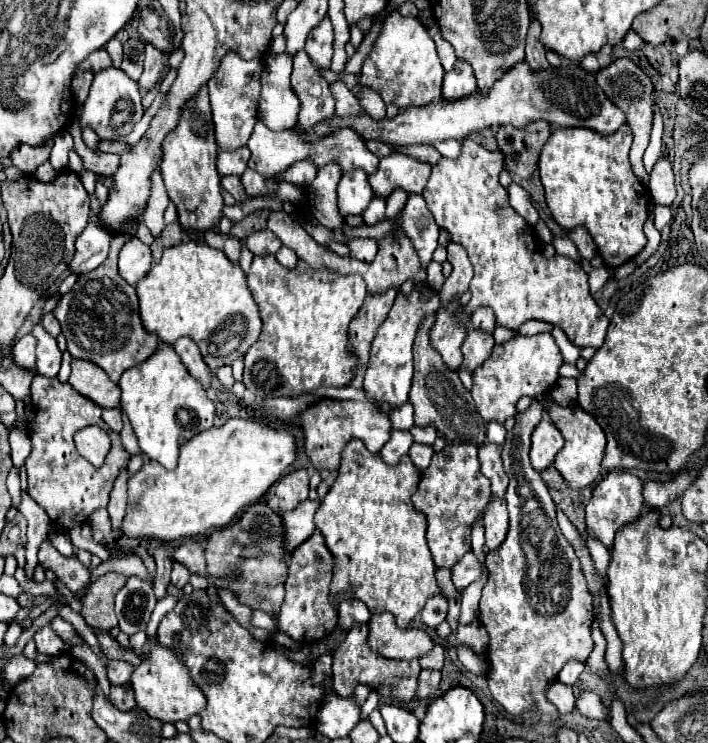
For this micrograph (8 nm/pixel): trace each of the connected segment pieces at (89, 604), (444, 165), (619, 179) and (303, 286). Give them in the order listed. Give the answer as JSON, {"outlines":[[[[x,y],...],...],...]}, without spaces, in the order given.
{"outlines":[[[[109,572],[85,588],[85,594],[81,596],[81,616],[89,626],[111,630],[118,625],[114,611],[115,592],[119,592],[125,580],[123,574]]],[[[465,138],[463,140],[463,154],[457,160],[441,158],[431,172],[431,178],[423,190],[423,198],[427,202],[427,208],[433,212],[435,222],[439,228],[445,228],[451,234],[451,240],[461,244],[469,260],[475,268],[475,276],[471,280],[471,300],[465,306],[465,312],[471,316],[477,308],[491,308],[495,314],[497,326],[505,326],[511,330],[517,330],[521,324],[529,320],[543,320],[553,326],[559,326],[567,338],[583,348],[583,346],[595,346],[599,348],[605,340],[605,332],[609,326],[609,318],[603,314],[603,310],[597,306],[589,292],[589,276],[581,268],[581,264],[565,258],[565,256],[553,256],[545,258],[541,256],[541,240],[535,232],[535,228],[515,212],[509,204],[507,188],[499,184],[499,172],[503,170],[503,152],[495,150],[489,152],[477,142]]],[[[627,124],[607,136],[591,128],[557,128],[551,132],[539,158],[539,176],[555,222],[567,230],[581,224],[587,226],[599,256],[609,268],[619,268],[631,260],[647,242],[643,226],[649,216],[651,196],[631,170],[631,144],[633,132]]],[[[253,256],[247,278],[263,320],[263,332],[259,340],[245,354],[243,384],[247,390],[265,400],[279,396],[297,398],[301,394],[313,394],[319,386],[347,386],[355,368],[355,360],[351,360],[347,352],[347,326],[367,296],[363,278],[355,274],[339,276],[325,268],[313,270],[301,260],[293,270],[287,272],[281,268],[275,256]]]]}

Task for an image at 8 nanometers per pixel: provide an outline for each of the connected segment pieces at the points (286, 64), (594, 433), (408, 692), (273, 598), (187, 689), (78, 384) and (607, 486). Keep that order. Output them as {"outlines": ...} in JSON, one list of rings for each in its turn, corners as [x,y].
{"outlines":[[[[285,52],[267,54],[263,58],[263,74],[261,74],[261,98],[259,98],[259,120],[267,124],[271,130],[289,130],[297,122],[299,114],[299,96],[291,86],[291,64],[293,58]]],[[[579,404],[555,406],[551,408],[549,418],[555,422],[555,426],[561,430],[565,438],[565,446],[559,450],[553,466],[561,472],[561,476],[567,480],[571,488],[585,488],[593,484],[601,476],[601,460],[605,456],[605,444],[607,444],[605,432],[601,430],[599,422]]],[[[355,624],[345,642],[339,646],[339,650],[333,652],[333,678],[335,678],[335,692],[339,696],[349,696],[351,690],[355,690],[357,684],[369,684],[373,690],[377,690],[381,696],[387,698],[397,698],[397,700],[411,700],[415,696],[415,684],[417,684],[417,676],[421,672],[421,666],[417,660],[391,660],[385,658],[381,654],[377,654],[375,650],[369,648],[367,644],[367,634],[369,628],[367,624]]],[[[261,556],[249,558],[239,564],[241,576],[237,582],[215,580],[211,578],[213,586],[227,586],[233,590],[241,602],[249,604],[255,610],[265,610],[273,618],[277,618],[285,590],[283,582],[287,578],[287,562],[275,556]]],[[[155,644],[151,654],[135,668],[131,676],[131,686],[135,690],[135,700],[139,708],[145,708],[151,716],[159,716],[163,722],[179,722],[189,720],[193,714],[199,714],[207,706],[207,698],[203,690],[191,680],[189,668],[177,658],[171,648],[163,648],[163,644]]],[[[73,360],[71,368],[73,370],[69,376],[69,384],[77,392],[91,398],[101,408],[119,406],[119,398],[121,398],[119,384],[113,382],[97,364],[91,364],[87,360]]],[[[609,472],[593,490],[593,498],[589,500],[587,504],[587,534],[593,536],[595,540],[599,540],[607,550],[611,550],[613,546],[613,538],[615,538],[615,532],[627,524],[627,522],[633,522],[637,520],[637,516],[641,516],[641,510],[643,510],[643,496],[641,496],[641,490],[643,490],[643,482],[629,474],[629,472]]]]}

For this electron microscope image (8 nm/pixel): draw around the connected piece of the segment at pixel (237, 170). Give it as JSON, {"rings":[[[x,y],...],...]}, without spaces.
{"rings":[[[241,146],[233,152],[227,150],[219,150],[219,158],[217,158],[217,170],[221,176],[227,174],[237,174],[241,176],[247,170],[247,162],[251,158],[251,152],[247,146]]]}

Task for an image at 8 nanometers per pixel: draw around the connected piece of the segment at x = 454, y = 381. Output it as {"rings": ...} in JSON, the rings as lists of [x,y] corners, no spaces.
{"rings":[[[435,314],[423,320],[423,328],[419,330],[419,336],[415,340],[415,376],[413,376],[413,386],[409,392],[409,402],[415,408],[415,422],[439,422],[439,434],[443,434],[445,438],[481,446],[485,442],[487,422],[477,414],[473,398],[463,388],[459,374],[451,372],[443,364],[440,354],[429,346],[427,332],[431,330],[433,320],[435,320]]]}

